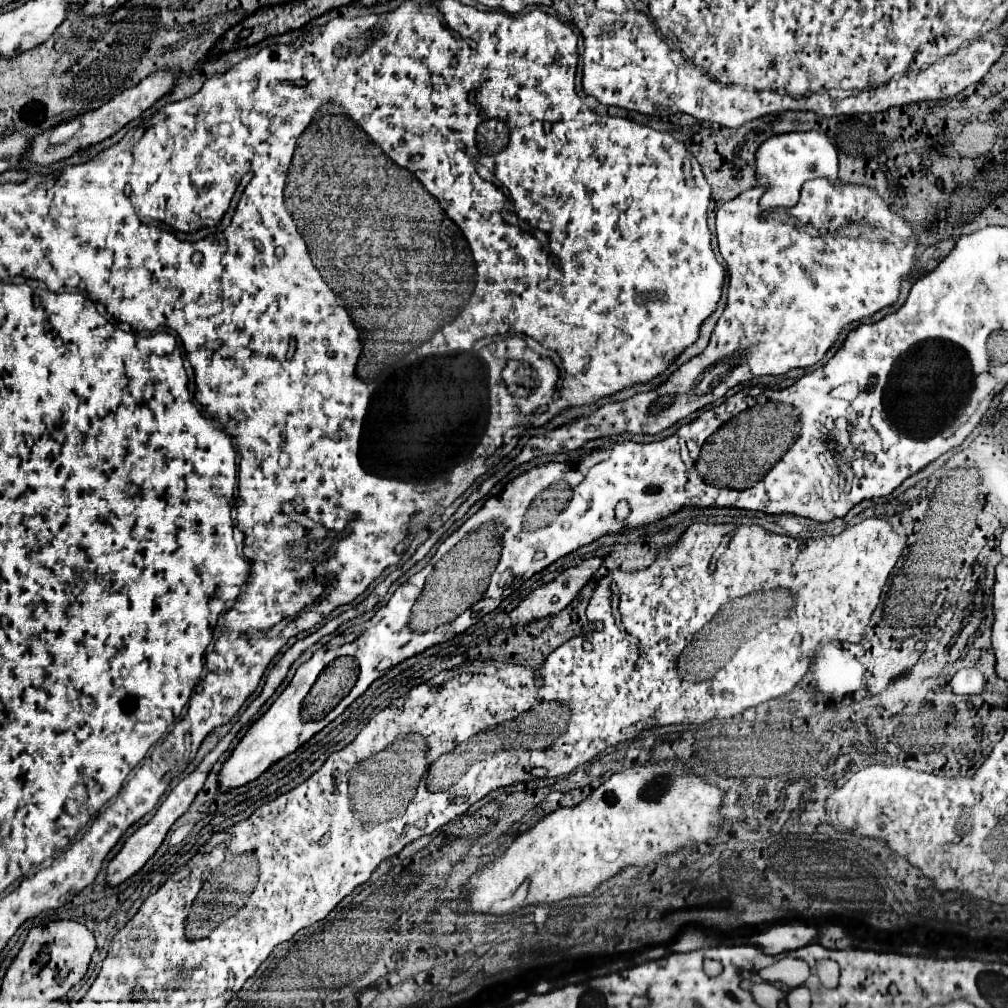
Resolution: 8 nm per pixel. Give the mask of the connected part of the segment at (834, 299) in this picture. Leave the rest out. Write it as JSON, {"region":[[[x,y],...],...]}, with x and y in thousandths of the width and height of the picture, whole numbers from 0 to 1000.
{"region":[[[807,178],[797,184],[793,201],[785,207],[755,209],[753,197],[755,186],[747,186],[711,209],[713,251],[721,263],[723,283],[721,305],[707,326],[701,346],[678,360],[654,384],[620,398],[602,400],[582,416],[572,416],[566,422],[545,428],[545,434],[527,434],[517,451],[503,459],[505,465],[480,476],[474,484],[476,494],[465,493],[458,499],[400,563],[374,580],[372,590],[382,592],[388,578],[418,557],[450,518],[515,461],[537,451],[572,447],[586,436],[618,430],[652,432],[709,400],[733,380],[757,372],[777,372],[789,364],[807,364],[840,322],[864,314],[890,299],[894,279],[906,267],[908,235],[904,223],[882,209],[868,188],[842,182],[824,184],[820,178]]]}

